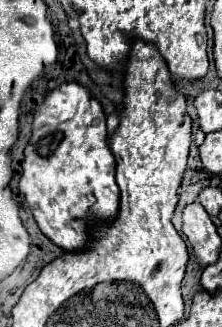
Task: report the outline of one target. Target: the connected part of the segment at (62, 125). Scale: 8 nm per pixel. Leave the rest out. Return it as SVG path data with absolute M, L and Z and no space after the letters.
M64 82L50 90L40 106L34 108L32 120L32 138L24 148L24 162L22 162L22 178L20 178L20 192L26 198L32 216L42 230L56 246L62 250L82 250L88 244L88 230L86 220L104 220L110 222L116 218L120 190L114 178L116 160L108 146L108 130L106 130L106 116L98 100L90 96L86 88L76 82Z

